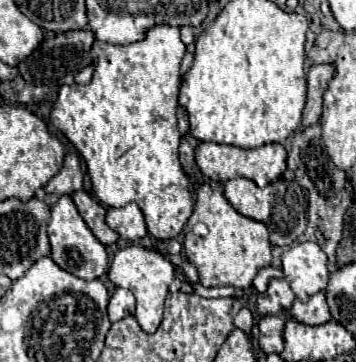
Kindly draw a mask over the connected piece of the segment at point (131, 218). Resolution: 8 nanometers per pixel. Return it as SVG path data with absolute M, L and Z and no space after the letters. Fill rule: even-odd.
M134 202L122 208L108 208L106 224L116 230L122 240L140 240L148 234L142 210Z

